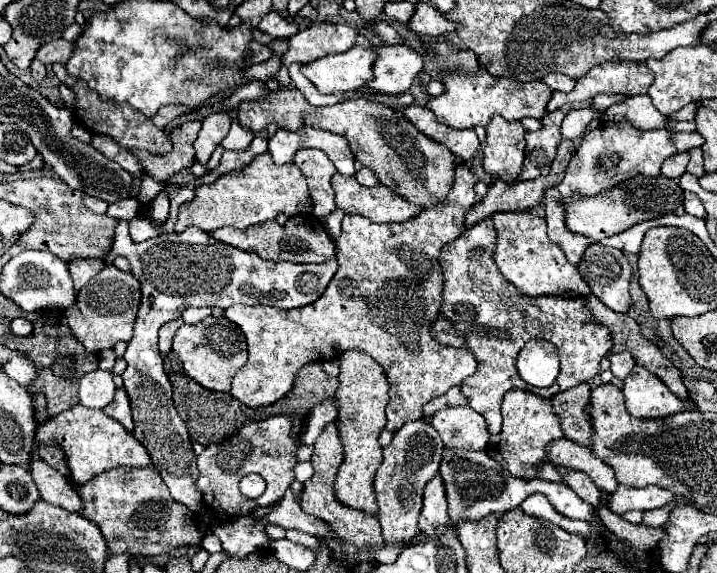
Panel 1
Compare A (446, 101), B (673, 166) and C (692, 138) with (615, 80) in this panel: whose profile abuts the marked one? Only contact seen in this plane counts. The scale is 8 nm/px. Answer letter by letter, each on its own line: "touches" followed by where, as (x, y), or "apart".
A: touches (548, 102)
B: apart
C: apart

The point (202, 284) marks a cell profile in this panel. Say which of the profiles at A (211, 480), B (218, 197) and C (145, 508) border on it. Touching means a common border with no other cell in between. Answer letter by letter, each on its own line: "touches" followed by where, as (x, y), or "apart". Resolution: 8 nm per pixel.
A: touches (196, 480)
B: touches (193, 225)
C: touches (170, 492)

